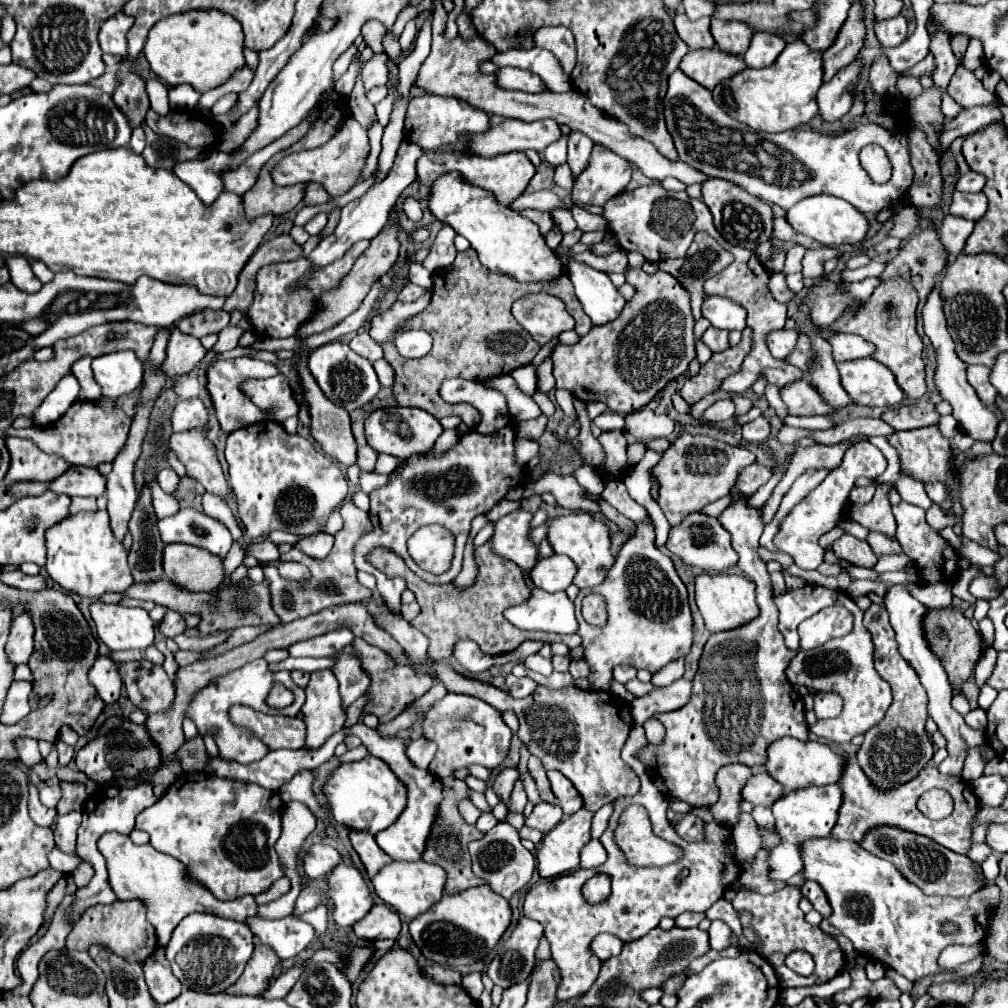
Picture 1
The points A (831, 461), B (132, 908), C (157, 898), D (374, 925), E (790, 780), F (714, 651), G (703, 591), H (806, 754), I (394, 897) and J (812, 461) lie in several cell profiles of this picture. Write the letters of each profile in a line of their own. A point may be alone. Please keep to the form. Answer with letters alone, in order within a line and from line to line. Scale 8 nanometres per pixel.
A J
B
C
D
E H
F
G
I

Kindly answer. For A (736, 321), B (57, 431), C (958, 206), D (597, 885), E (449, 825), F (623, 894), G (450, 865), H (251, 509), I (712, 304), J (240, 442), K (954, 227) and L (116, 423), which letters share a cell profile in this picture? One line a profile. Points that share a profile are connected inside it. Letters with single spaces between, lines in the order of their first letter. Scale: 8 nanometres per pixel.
A I
B L
C
D
E G
F
H J
K

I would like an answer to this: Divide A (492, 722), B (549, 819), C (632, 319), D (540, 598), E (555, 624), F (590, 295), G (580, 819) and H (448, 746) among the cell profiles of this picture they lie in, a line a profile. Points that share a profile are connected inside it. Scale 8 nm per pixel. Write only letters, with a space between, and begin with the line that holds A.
A H
B
C
D E
F
G

